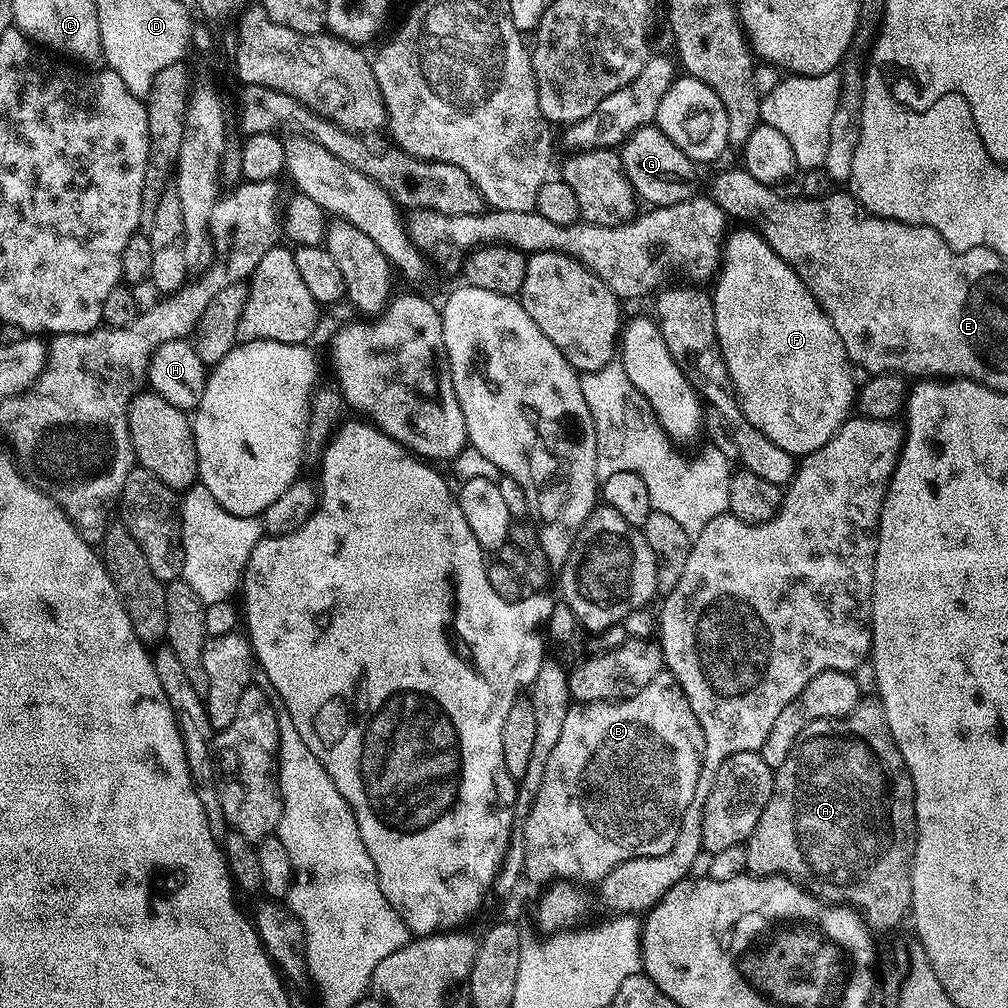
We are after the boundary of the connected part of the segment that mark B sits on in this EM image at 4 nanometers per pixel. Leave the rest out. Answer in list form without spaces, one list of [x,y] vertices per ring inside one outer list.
[[[665,670],[650,682],[638,694],[625,700],[598,700],[593,704],[573,703],[566,714],[566,722],[562,726],[562,735],[558,738],[554,750],[550,750],[550,762],[546,762],[546,772],[542,774],[542,784],[538,786],[538,794],[532,803],[532,809],[522,820],[524,834],[524,876],[532,879],[539,886],[548,886],[553,882],[577,882],[595,885],[605,880],[614,870],[614,866],[622,866],[634,858],[666,854],[670,846],[674,846],[674,838],[678,838],[678,830],[682,822],[682,814],[686,814],[686,806],[690,806],[690,798],[694,798],[694,786],[698,786],[700,766],[704,763],[704,735],[702,726],[698,726],[698,718],[694,718],[694,710],[690,710],[690,702],[671,672]]]

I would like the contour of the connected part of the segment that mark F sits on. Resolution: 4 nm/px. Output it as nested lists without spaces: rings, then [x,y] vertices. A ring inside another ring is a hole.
[[[748,226],[737,228],[740,228],[737,232],[732,233],[731,231],[727,235],[722,249],[720,271],[714,280],[716,289],[711,289],[710,292],[712,305],[714,306],[714,326],[726,362],[726,370],[732,379],[732,386],[737,400],[740,401],[740,409],[745,418],[755,428],[762,430],[762,434],[766,434],[766,438],[770,438],[770,442],[774,442],[774,446],[782,446],[782,450],[786,450],[790,455],[803,458],[814,450],[826,446],[826,442],[830,442],[832,435],[844,425],[845,420],[849,419],[854,408],[854,401],[858,396],[857,381],[852,381],[854,365],[846,354],[846,346],[842,346],[842,338],[838,338],[838,330],[834,330],[830,318],[822,310],[822,306],[816,301],[814,294],[810,294],[810,290],[804,285],[802,278],[798,278],[794,269],[764,241],[759,232]]]

